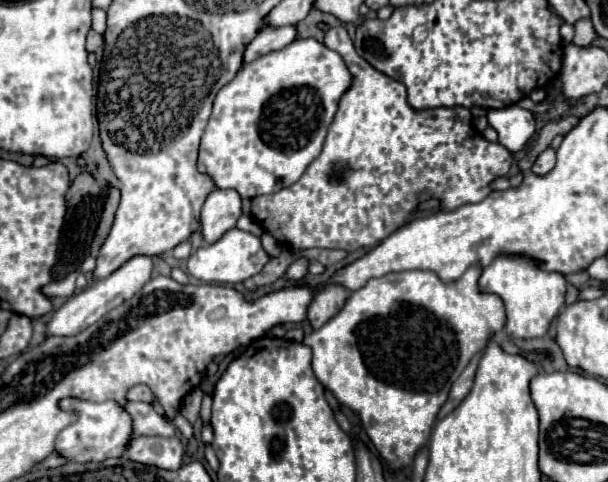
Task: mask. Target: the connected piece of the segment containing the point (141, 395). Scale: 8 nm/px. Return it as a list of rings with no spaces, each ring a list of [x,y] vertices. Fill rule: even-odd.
[[[136,385],[128,393],[128,401],[144,401],[144,403],[154,403],[158,401],[156,395],[146,387],[146,385]]]

